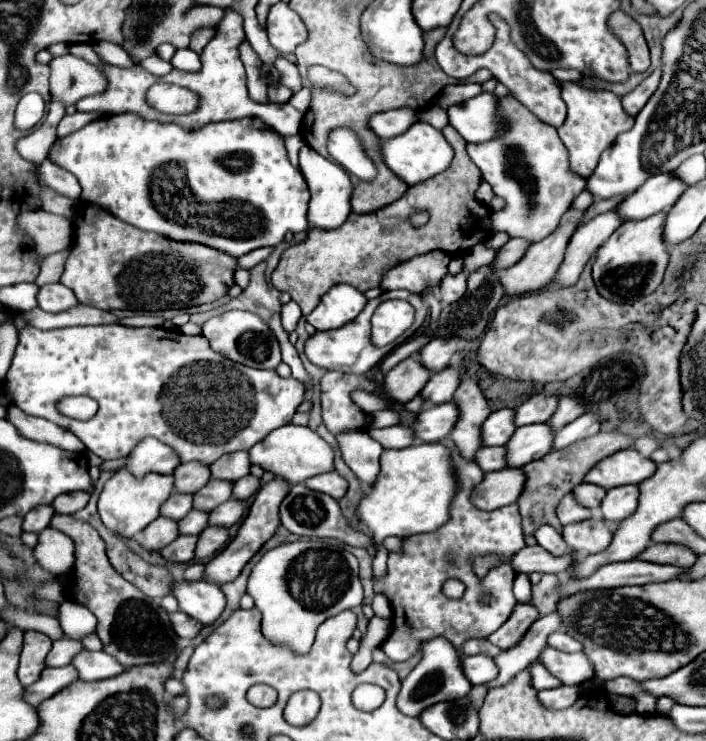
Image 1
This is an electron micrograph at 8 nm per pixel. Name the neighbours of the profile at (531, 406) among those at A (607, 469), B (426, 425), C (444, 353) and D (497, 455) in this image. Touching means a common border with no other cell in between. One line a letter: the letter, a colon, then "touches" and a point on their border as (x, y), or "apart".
A: apart
B: apart
C: apart
D: apart

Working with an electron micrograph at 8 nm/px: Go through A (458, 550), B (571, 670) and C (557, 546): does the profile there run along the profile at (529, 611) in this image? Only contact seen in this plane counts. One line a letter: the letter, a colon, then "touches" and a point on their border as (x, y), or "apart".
A: touches (504, 622)
B: apart
C: apart

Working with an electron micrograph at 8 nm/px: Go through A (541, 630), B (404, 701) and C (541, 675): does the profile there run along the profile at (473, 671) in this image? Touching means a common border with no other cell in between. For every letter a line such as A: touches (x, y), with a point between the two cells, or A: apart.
A: touches (496, 667)
B: touches (464, 674)
C: apart

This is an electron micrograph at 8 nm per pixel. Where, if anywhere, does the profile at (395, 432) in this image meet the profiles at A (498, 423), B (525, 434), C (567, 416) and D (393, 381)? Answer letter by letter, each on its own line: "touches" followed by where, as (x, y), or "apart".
A: apart
B: apart
C: apart
D: apart

